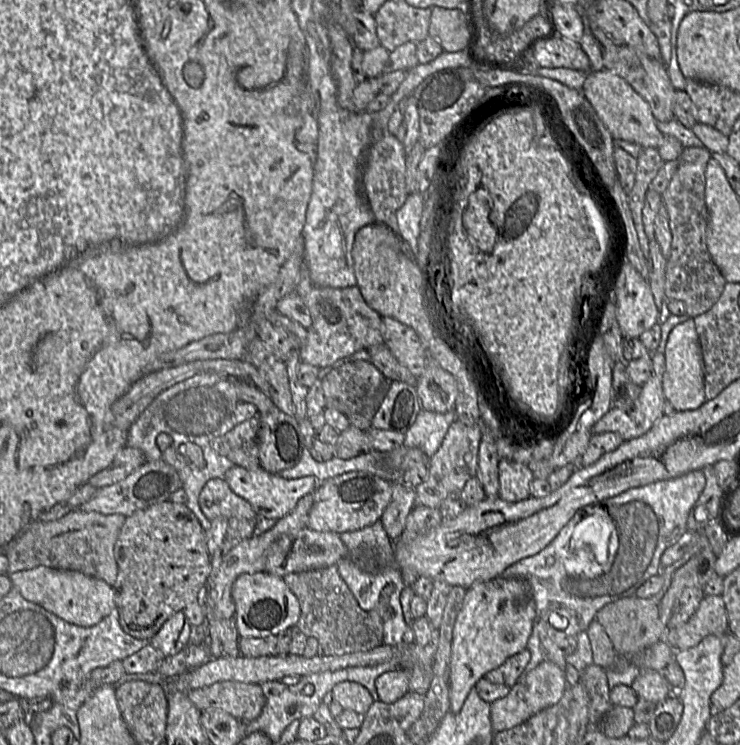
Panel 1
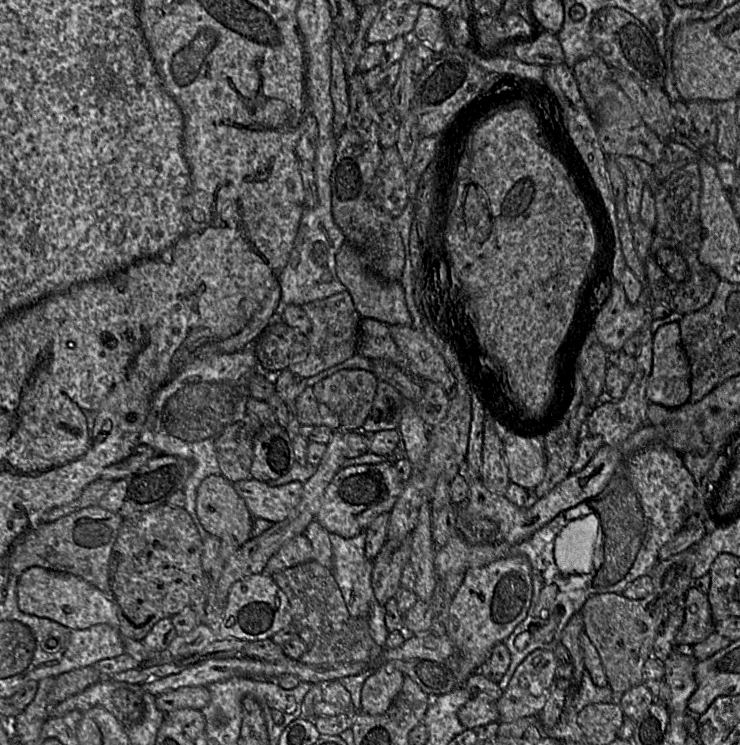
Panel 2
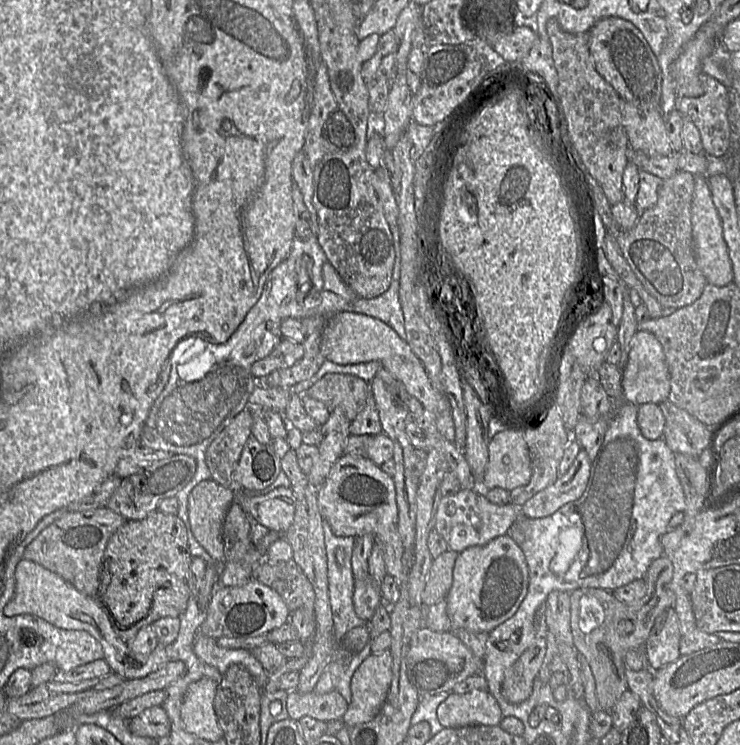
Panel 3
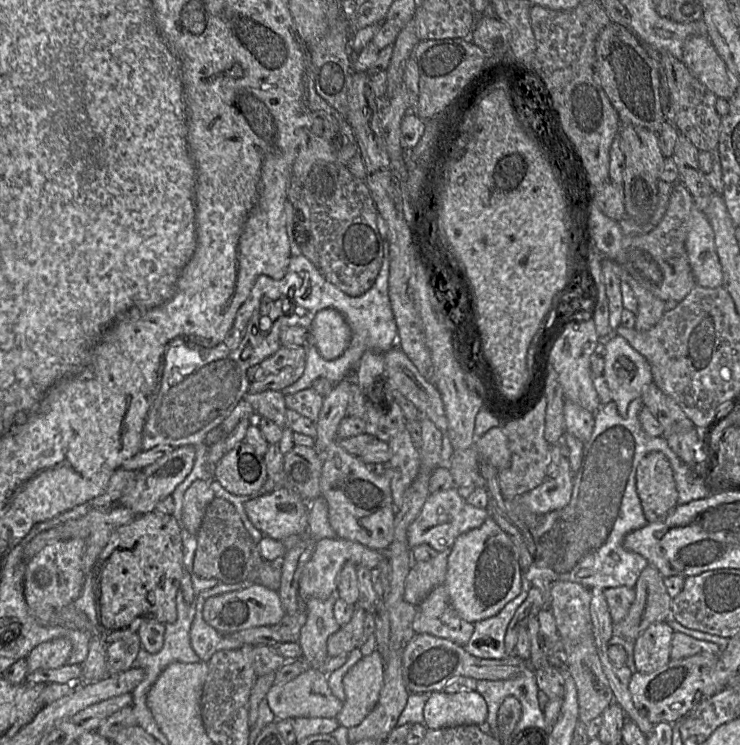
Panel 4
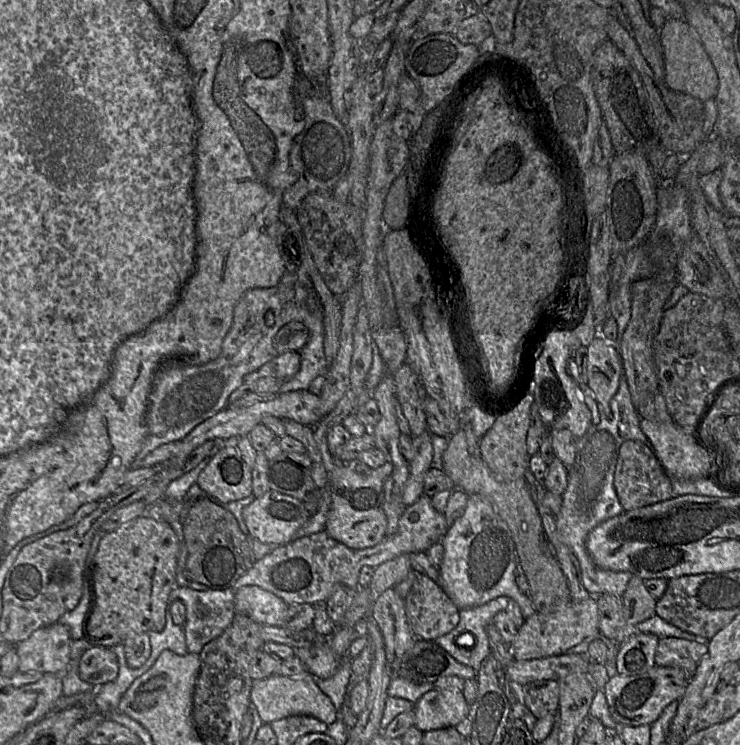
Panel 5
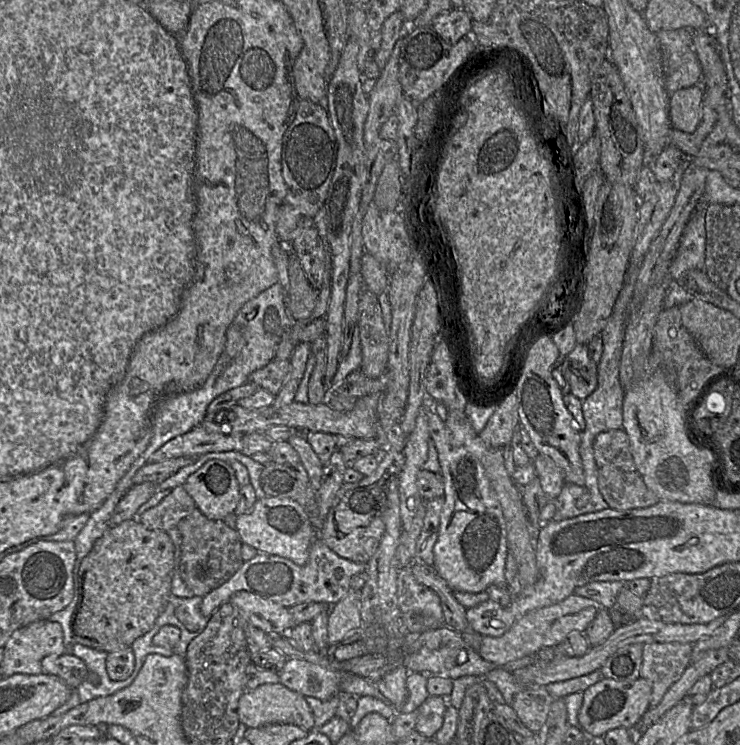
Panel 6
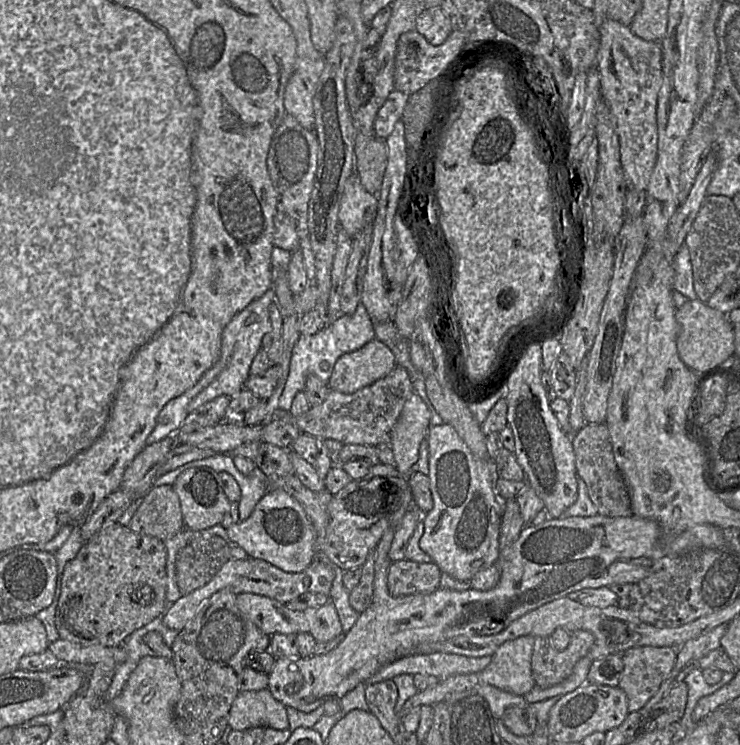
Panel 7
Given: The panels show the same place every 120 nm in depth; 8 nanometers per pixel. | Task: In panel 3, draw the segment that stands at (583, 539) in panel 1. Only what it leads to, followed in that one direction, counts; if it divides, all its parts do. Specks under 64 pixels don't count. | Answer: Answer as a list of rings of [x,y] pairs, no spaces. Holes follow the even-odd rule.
[[[572,526],[563,530],[559,535],[556,553],[550,562],[550,570],[557,576],[564,575],[582,546],[582,530]]]

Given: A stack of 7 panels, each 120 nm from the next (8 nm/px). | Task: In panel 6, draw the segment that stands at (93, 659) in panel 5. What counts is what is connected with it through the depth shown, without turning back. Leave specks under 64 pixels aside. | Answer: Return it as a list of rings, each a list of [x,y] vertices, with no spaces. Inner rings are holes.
[[[69,653],[62,655],[49,655],[42,659],[44,673],[56,675],[75,689],[80,683],[88,678],[89,671],[85,662]]]

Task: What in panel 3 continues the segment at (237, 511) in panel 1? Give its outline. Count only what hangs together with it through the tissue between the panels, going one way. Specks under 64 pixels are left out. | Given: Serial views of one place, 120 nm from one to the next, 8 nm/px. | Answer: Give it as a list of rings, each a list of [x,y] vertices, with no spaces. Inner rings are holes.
[[[212,479],[203,480],[188,498],[188,519],[197,542],[217,562],[225,565],[222,528],[235,494]]]

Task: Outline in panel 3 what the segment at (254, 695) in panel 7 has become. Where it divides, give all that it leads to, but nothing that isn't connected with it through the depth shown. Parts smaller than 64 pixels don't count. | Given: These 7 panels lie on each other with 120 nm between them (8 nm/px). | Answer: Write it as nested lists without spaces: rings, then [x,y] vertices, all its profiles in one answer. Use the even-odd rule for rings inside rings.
[[[292,690],[287,696],[284,709],[288,713],[287,719],[298,721],[302,717],[311,717],[328,722],[342,719],[348,706],[336,690],[326,694],[318,694],[315,691],[302,694]]]

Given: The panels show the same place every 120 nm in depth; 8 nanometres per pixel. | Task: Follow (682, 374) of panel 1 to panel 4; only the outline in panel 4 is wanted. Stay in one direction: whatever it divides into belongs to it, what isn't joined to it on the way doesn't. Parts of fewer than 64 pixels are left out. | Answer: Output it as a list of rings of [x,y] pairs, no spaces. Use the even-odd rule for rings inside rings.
[[[615,334],[603,341],[603,378],[610,390],[618,413],[627,416],[631,401],[641,398],[644,387],[653,383],[647,360],[622,337]]]

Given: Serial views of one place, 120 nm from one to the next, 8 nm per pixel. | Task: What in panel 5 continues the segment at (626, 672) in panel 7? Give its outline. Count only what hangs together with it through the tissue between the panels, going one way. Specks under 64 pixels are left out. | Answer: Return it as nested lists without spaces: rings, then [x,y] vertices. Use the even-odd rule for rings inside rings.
[[[660,637],[655,653],[655,664],[659,667],[680,668],[689,681],[707,651],[707,645],[696,641]]]

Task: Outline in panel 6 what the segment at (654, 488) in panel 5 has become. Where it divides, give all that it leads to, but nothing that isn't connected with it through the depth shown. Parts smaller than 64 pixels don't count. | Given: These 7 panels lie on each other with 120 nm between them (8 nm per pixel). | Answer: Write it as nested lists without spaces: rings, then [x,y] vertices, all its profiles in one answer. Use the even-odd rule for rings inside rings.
[[[609,430],[598,434],[593,442],[598,468],[598,488],[608,507],[615,510],[640,509],[657,504],[660,499],[643,481],[630,450],[630,441],[623,430]]]

